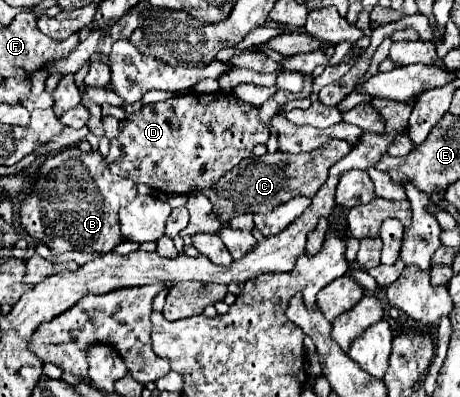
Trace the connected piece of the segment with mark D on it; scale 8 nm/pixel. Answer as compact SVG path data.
M183 93L167 101L143 105L137 113L127 117L121 125L121 133L111 141L111 151L105 157L113 175L145 183L161 193L187 193L187 189L203 189L213 185L223 173L233 169L241 159L253 155L253 147L267 143L269 129L259 121L259 105L241 101L233 93Z

